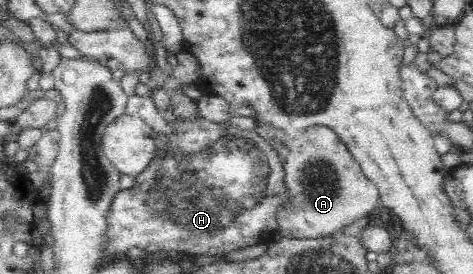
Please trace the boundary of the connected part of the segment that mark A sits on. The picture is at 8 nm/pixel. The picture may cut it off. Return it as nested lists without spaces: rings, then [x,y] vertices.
[[[256,122],[254,130],[273,145],[285,166],[285,183],[291,194],[291,203],[287,207],[280,207],[277,212],[278,232],[282,237],[318,238],[334,234],[358,218],[373,217],[375,220],[376,208],[379,203],[379,188],[364,175],[360,164],[332,129],[316,126],[290,136],[280,129]]]

